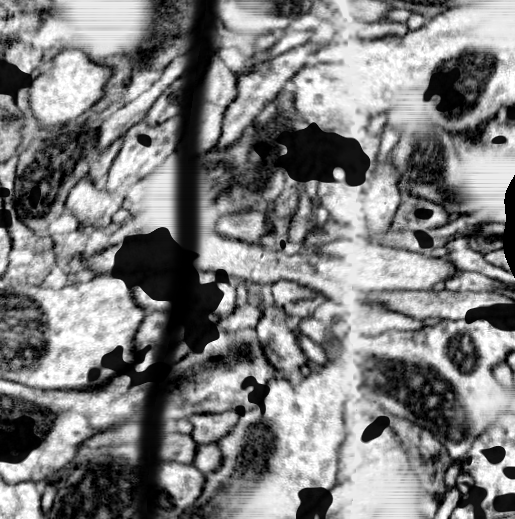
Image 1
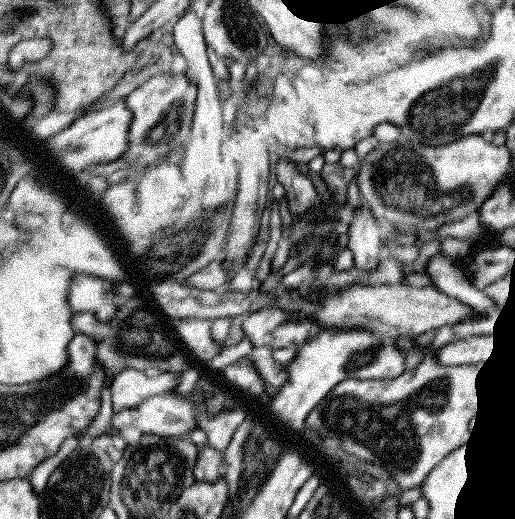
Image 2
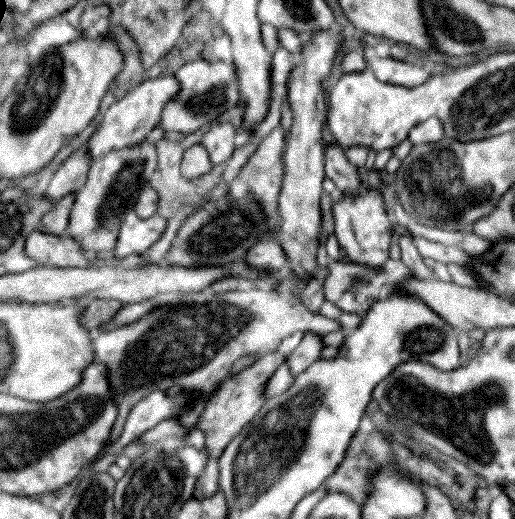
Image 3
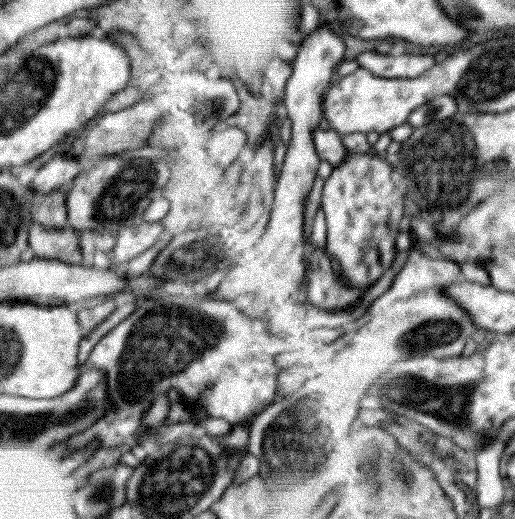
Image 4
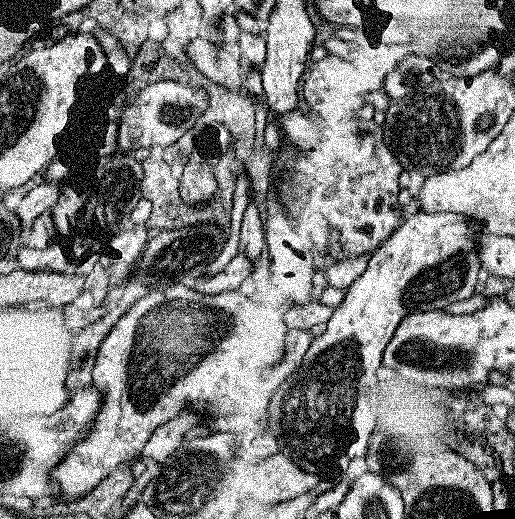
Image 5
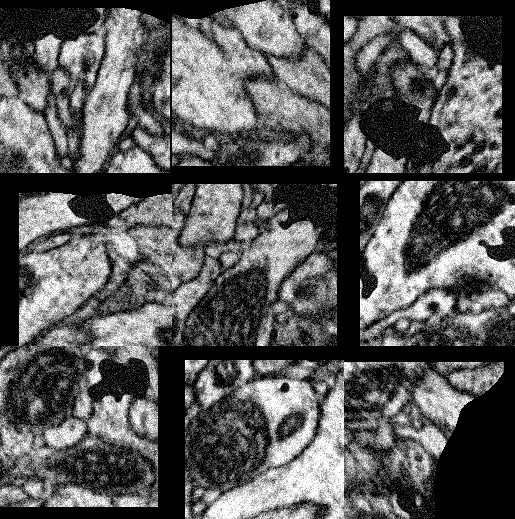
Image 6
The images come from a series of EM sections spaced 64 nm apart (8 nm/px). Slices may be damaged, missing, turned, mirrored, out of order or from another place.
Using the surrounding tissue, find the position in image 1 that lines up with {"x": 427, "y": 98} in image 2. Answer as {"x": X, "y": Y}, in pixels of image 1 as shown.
{"x": 447, "y": 60}

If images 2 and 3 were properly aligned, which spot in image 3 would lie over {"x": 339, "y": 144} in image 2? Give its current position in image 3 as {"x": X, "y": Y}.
{"x": 390, "y": 146}

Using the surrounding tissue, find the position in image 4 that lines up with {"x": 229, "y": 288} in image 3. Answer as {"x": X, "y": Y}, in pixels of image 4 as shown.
{"x": 207, "y": 299}

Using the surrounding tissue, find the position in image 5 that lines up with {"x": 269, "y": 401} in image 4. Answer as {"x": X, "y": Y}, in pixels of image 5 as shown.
{"x": 284, "y": 368}

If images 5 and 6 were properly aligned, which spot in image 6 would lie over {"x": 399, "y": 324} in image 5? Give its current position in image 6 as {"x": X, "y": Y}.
{"x": 304, "y": 264}

